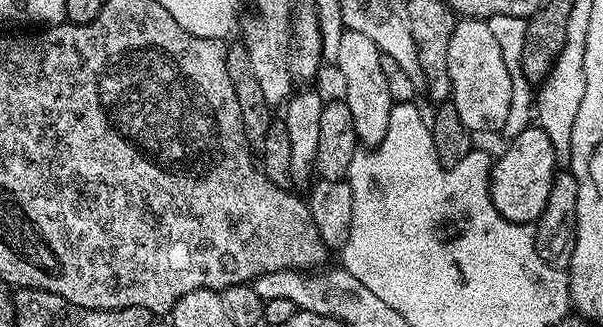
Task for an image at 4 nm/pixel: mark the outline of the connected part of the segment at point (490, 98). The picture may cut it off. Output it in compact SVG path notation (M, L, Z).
M465 17L456 23L447 55L452 94L451 103L469 133L503 131L510 110L513 82L502 59L502 50L485 19Z

